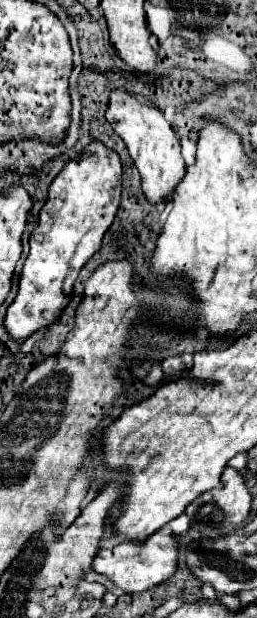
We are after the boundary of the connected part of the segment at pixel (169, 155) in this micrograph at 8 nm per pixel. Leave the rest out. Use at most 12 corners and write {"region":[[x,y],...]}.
{"region":[[126,89],[106,109],[150,203],[184,177],[180,139],[164,113]]}

